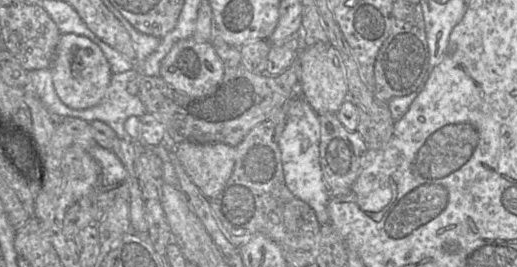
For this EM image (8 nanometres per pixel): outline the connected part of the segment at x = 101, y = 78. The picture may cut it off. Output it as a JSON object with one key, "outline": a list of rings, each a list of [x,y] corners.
{"outline":[[[75,34],[61,35],[50,69],[58,97],[74,110],[84,110],[99,104],[113,75],[100,47],[88,38]]]}

